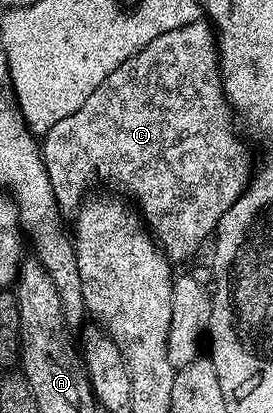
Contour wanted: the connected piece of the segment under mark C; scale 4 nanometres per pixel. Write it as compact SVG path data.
M205 20L152 39L148 47L116 67L75 113L60 119L41 138L44 167L52 179L59 210L77 210L97 177L118 177L123 191L138 197L137 208L146 228L171 262L188 260L198 244L217 230L224 211L240 199L252 181L250 161L241 139L234 134L230 113L232 106L222 89L216 34Z

